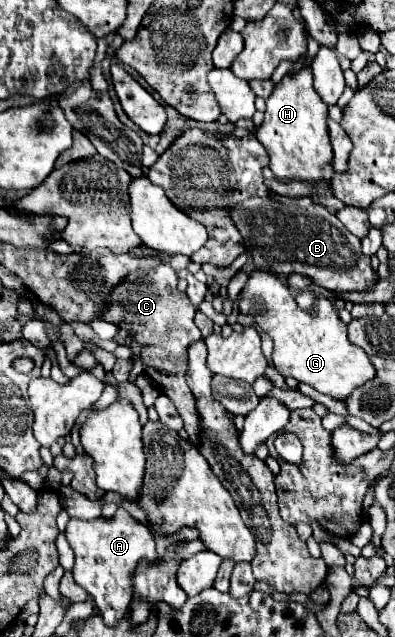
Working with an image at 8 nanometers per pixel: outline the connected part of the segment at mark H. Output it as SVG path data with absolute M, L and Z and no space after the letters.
M310 66L294 74L286 74L266 100L266 118L256 130L256 138L264 144L270 156L270 170L278 180L330 180L334 170L330 166L332 146L328 140L328 106L314 90Z

